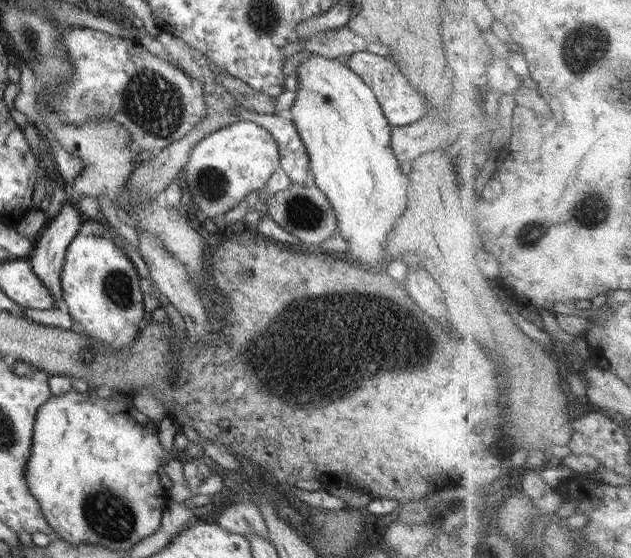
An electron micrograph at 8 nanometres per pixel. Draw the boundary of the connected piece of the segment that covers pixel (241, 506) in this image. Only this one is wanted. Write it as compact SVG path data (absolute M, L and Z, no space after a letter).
M247 498L238 503L229 503L229 507L223 510L223 514L213 521L227 532L241 535L257 533L271 542L258 506Z

